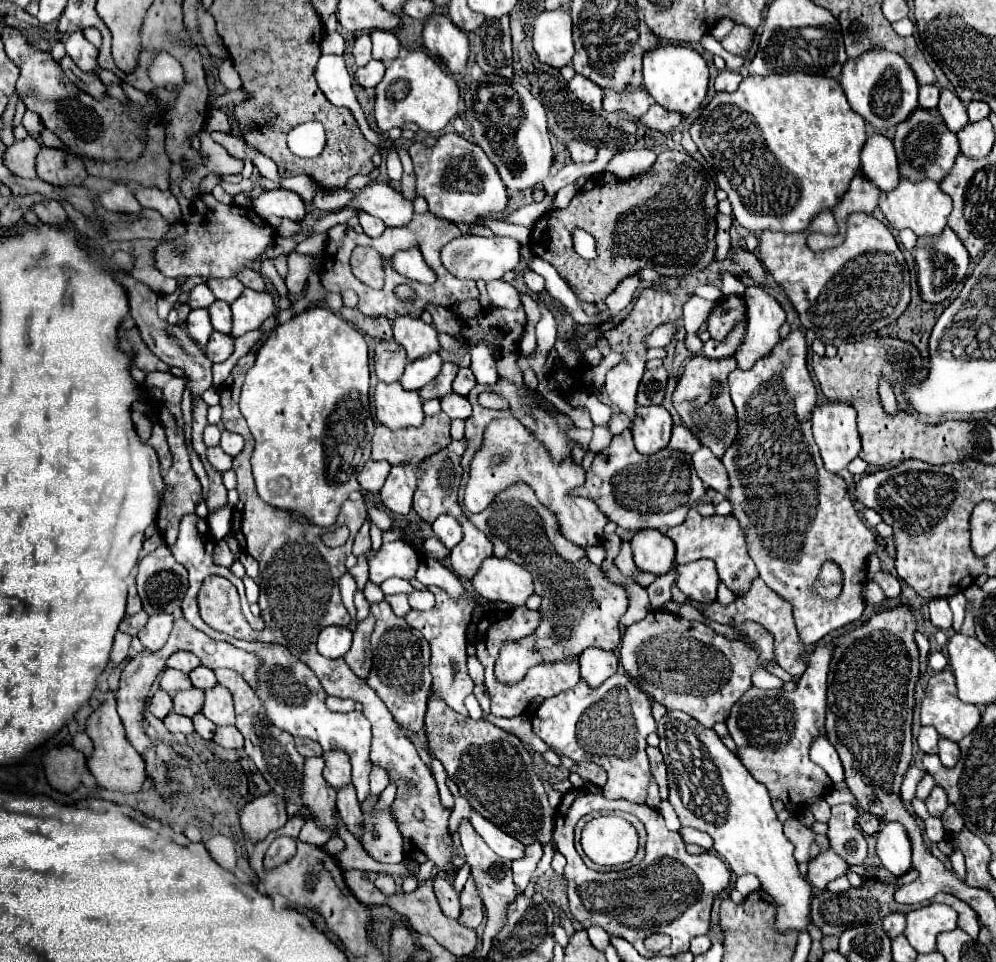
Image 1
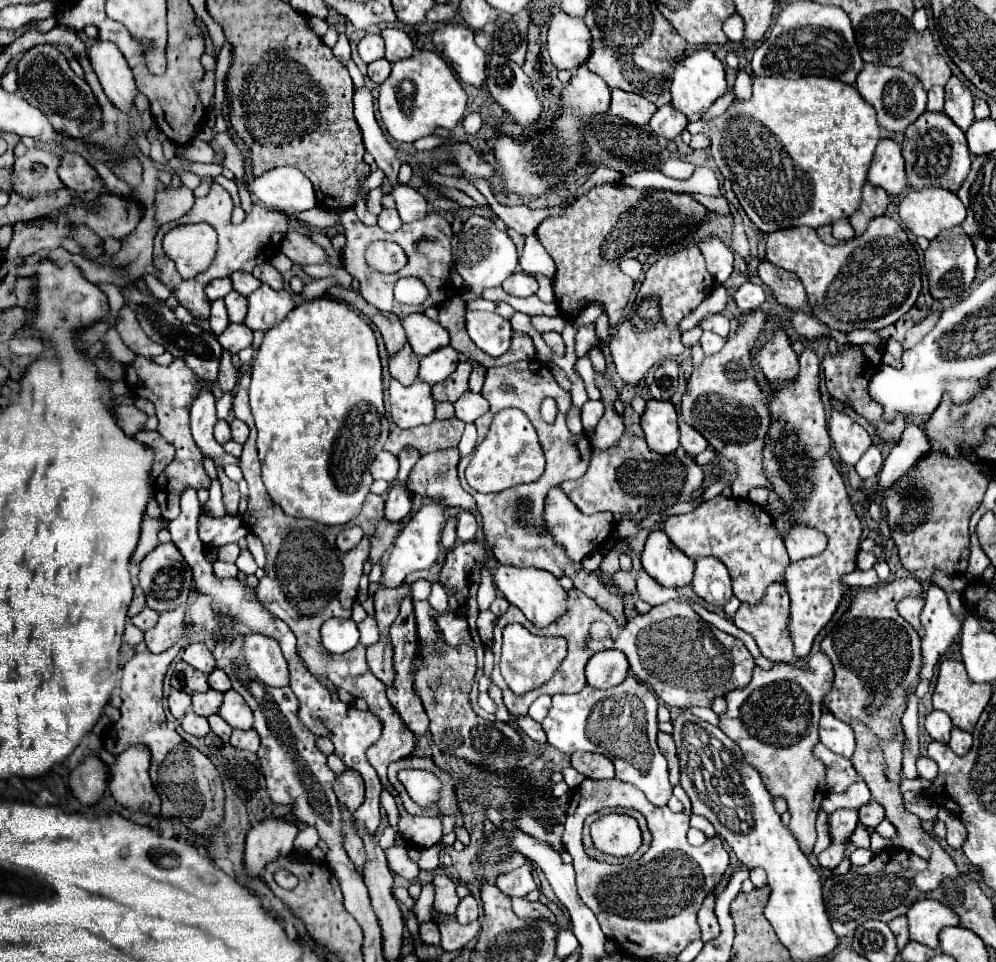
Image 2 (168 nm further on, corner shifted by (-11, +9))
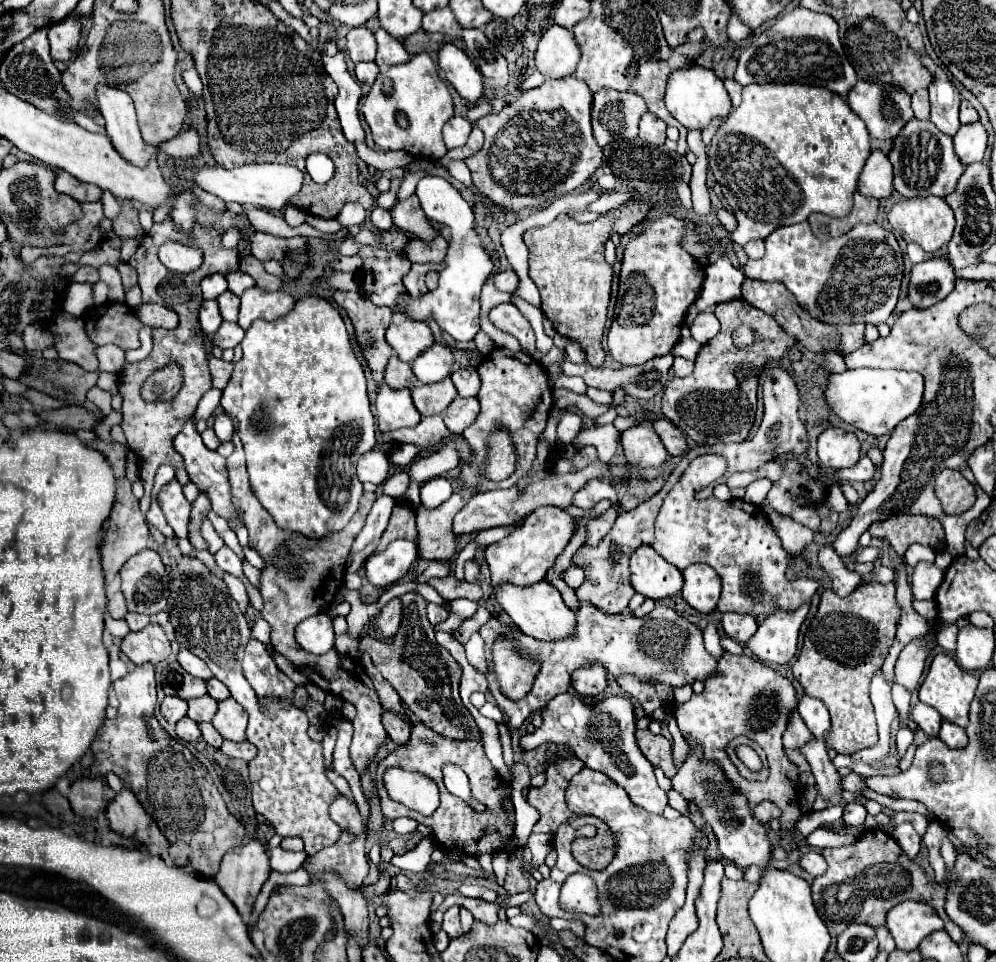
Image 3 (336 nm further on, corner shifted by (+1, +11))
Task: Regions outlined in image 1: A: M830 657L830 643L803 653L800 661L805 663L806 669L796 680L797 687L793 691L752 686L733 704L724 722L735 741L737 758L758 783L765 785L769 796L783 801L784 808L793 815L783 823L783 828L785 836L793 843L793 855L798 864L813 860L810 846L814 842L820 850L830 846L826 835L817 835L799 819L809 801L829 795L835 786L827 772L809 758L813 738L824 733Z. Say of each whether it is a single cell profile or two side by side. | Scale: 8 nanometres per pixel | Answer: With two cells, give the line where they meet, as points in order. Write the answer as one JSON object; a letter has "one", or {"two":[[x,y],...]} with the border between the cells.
{"A":"one"}

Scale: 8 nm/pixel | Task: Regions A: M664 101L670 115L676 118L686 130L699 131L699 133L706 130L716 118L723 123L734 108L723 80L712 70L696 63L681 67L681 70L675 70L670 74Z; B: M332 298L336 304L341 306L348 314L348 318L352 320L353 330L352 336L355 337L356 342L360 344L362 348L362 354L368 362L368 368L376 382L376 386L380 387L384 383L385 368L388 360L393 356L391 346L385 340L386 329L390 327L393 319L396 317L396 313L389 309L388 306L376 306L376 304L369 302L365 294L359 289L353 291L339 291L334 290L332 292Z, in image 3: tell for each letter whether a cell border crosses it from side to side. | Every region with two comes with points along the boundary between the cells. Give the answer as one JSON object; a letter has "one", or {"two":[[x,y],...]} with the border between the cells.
{"A":"one","B":"one"}

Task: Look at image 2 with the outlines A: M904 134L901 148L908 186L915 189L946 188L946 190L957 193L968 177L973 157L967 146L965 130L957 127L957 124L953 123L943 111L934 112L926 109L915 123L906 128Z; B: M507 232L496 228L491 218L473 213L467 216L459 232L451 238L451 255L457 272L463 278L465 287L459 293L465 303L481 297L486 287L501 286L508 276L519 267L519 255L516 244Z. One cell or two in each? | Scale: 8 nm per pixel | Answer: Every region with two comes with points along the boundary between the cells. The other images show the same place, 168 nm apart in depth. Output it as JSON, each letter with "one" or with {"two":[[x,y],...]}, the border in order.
{"A":"one","B":"one"}

